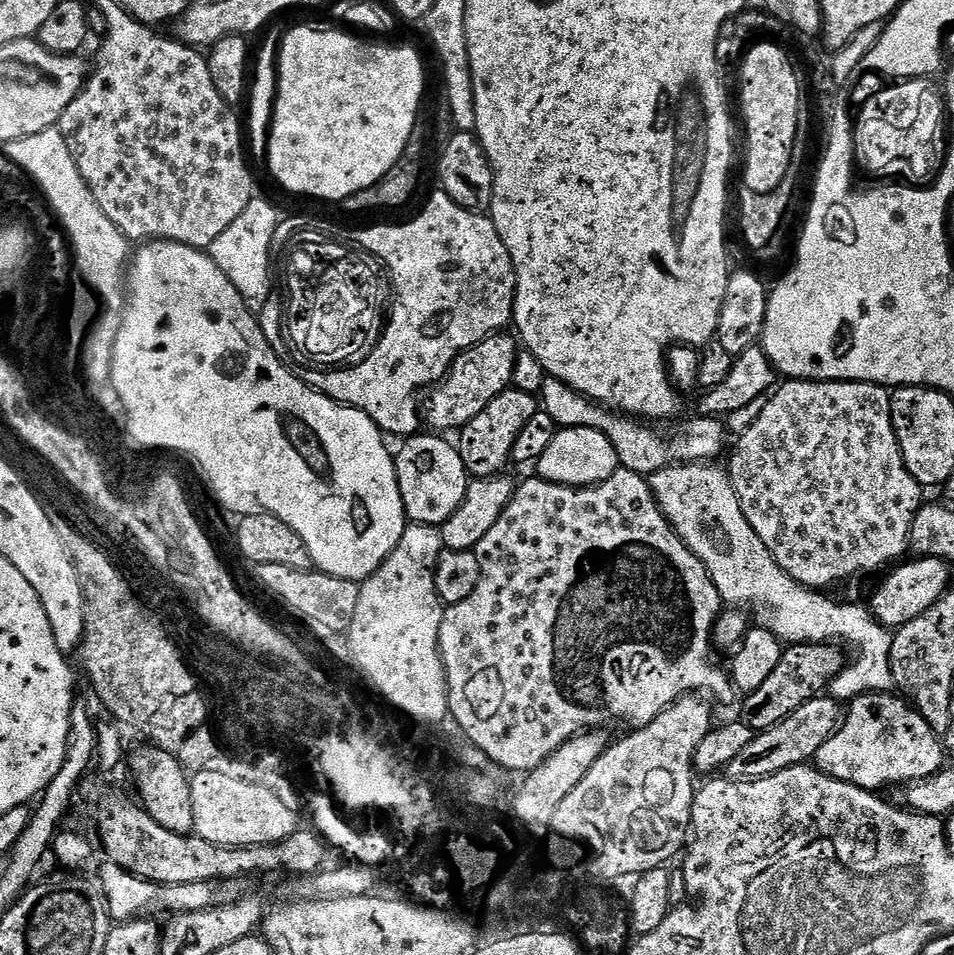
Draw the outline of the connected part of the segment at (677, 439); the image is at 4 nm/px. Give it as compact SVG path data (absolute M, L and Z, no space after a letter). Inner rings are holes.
M549 378L544 381L542 411L550 414L550 418L554 418L557 429L598 430L603 436L610 438L620 459L620 467L645 478L663 468L681 466L680 464L696 464L699 460L712 460L724 448L726 424L723 419L697 415L696 420L681 419L679 421L681 424L677 428L653 426L643 419L621 414L602 404L597 404L583 396L578 390L566 386L566 382L561 380Z

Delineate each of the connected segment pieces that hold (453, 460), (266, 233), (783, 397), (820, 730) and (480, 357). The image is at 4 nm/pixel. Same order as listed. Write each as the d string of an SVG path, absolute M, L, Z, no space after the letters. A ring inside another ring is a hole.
M417 434L407 437L395 453L396 477L398 490L402 494L404 515L413 524L435 524L446 522L454 510L466 498L468 481L470 479L466 466L460 457L460 449L455 443L447 444L445 437L440 434Z
M254 198L242 214L238 214L229 228L214 242L210 255L214 263L220 267L222 274L234 282L234 286L242 294L242 298L253 310L260 310L269 303L272 295L272 260L274 264L274 234L278 230L282 213L268 200Z
M788 380L781 383L765 399L762 414L754 418L754 426L743 429L739 436L740 441L737 442L736 449L728 460L729 477L727 476L738 498L738 506L742 506L742 514L746 514L746 522L754 526L754 534L758 534L758 538L766 542L766 550L774 554L778 566L782 566L782 570L790 574L790 578L794 578L805 588L828 590L831 584L836 584L839 580L848 580L859 572L874 572L884 567L887 569L893 562L901 559L899 556L904 550L906 552L909 549L908 535L916 511L922 506L922 499L920 500L922 486L904 465L902 450L900 443L896 441L896 431L892 421L892 397L887 387L857 380Z
M824 694L815 696L802 706L798 706L794 714L782 718L782 722L757 731L753 735L750 746L746 746L734 758L734 762L728 764L727 779L757 780L763 776L778 774L778 770L786 770L796 764L808 764L815 761L818 750L822 750L824 743L833 736L841 720L842 708L835 699Z
M508 334L490 335L473 348L467 348L450 366L444 379L431 389L428 408L426 404L426 424L432 427L429 429L448 434L451 428L464 428L471 420L478 418L478 414L482 414L482 410L498 398L498 394L512 387L518 340L515 335L504 335Z

